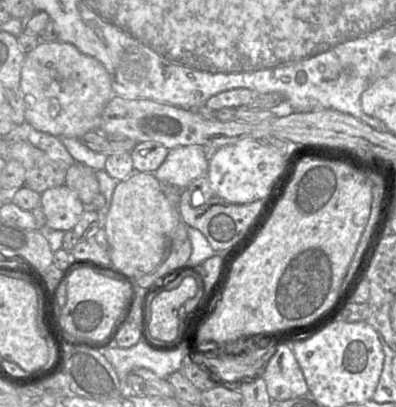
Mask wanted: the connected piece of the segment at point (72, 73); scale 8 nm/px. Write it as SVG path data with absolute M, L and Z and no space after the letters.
M40 41L35 49L26 53L20 89L25 101L26 123L36 131L70 138L99 130L103 110L114 95L104 66L75 46L61 41Z

